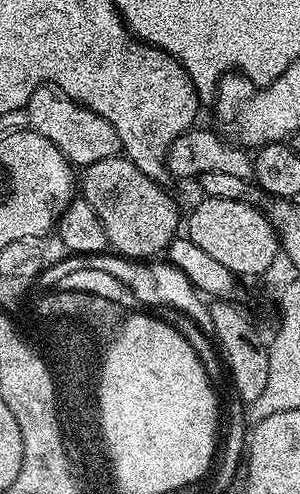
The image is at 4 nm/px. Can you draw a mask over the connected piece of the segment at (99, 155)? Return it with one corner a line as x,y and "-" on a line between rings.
39,85
33,95
29,95
25,110
29,128
34,133
45,135
45,139
49,139
57,151
67,156
72,166
86,167
101,159
120,156
121,146
113,126
106,119
101,119
97,111
89,111
89,107
78,105
72,97
66,97
53,85

